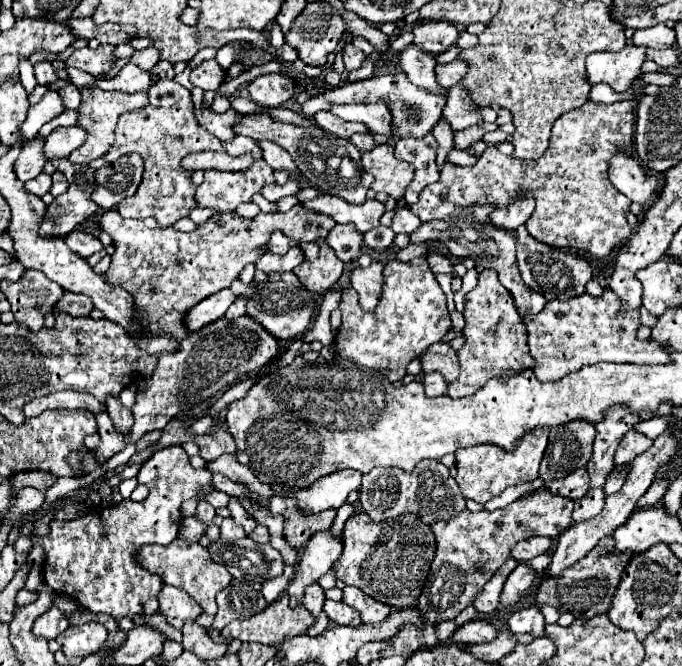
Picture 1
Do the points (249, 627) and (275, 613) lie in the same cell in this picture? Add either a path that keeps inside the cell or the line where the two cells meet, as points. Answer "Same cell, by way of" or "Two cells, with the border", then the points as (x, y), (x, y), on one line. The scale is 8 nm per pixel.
Same cell, by way of (262, 620)

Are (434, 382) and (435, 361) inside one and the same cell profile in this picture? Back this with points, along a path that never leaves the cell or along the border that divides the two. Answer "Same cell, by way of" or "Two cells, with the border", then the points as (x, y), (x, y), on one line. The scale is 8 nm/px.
Two cells, with the border (423, 373), (440, 373), (449, 383)

